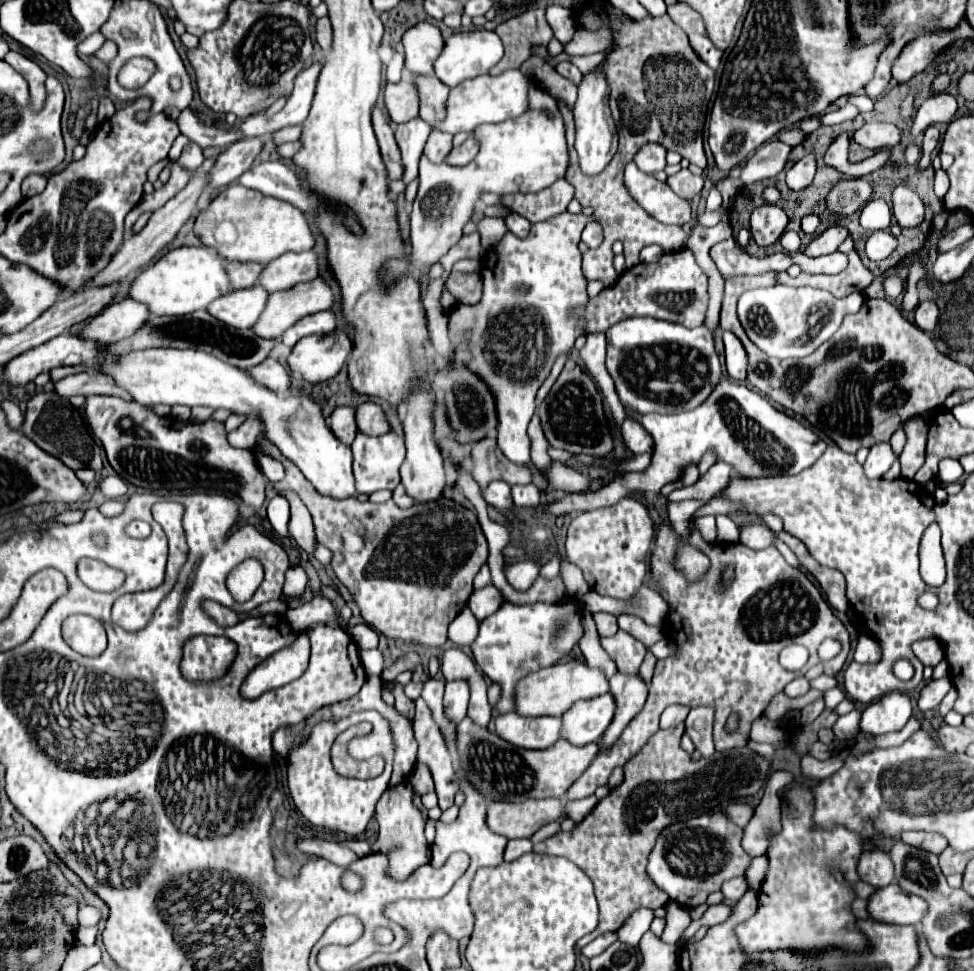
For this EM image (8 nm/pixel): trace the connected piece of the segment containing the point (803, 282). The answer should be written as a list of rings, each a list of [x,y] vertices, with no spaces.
[[[852,250],[850,252],[850,264],[840,274],[826,276],[826,274],[804,274],[802,272],[800,276],[790,278],[786,272],[782,272],[778,282],[788,284],[788,286],[812,286],[812,288],[828,290],[834,296],[848,296],[854,290],[862,292],[872,282],[872,272],[862,264],[856,250]]]

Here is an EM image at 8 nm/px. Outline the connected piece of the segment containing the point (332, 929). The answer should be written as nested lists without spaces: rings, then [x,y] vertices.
[[[358,916],[336,918],[322,936],[322,946],[326,944],[350,944],[364,934],[364,926]]]

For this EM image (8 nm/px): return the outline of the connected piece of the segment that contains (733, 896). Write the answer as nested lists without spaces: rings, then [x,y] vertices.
[[[738,876],[738,878],[732,878],[728,882],[724,882],[722,886],[722,894],[724,894],[724,900],[730,902],[730,904],[736,904],[742,894],[748,890],[748,882],[746,882],[746,876]]]

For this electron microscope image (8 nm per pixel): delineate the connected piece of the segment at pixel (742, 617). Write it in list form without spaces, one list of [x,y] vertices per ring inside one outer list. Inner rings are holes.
[[[660,522],[656,528],[656,540],[650,552],[652,582],[658,586],[658,594],[668,604],[668,616],[664,620],[664,636],[676,646],[676,652],[656,662],[650,694],[642,712],[626,726],[618,742],[606,752],[594,758],[588,770],[570,786],[566,800],[578,800],[592,796],[608,778],[616,766],[624,766],[628,758],[650,740],[658,730],[660,714],[670,704],[712,706],[714,708],[714,744],[716,750],[730,750],[746,746],[750,724],[762,716],[770,700],[784,690],[784,686],[798,678],[796,672],[788,672],[780,666],[778,654],[786,644],[800,642],[810,650],[808,664],[800,670],[804,676],[812,666],[818,664],[818,646],[826,638],[834,638],[842,644],[842,652],[824,662],[824,674],[836,676],[844,666],[850,652],[850,636],[844,624],[834,616],[826,604],[822,592],[806,578],[802,570],[794,570],[786,564],[776,546],[764,550],[752,550],[744,544],[730,544],[722,548],[722,554],[710,562],[716,566],[706,572],[702,582],[688,584],[684,574],[672,566],[672,554],[676,550],[678,536],[672,532],[668,522]],[[722,564],[734,564],[736,576],[726,592],[716,590],[718,570]],[[776,588],[776,592],[772,592]],[[730,714],[738,714],[740,722],[734,732],[726,730]]]

